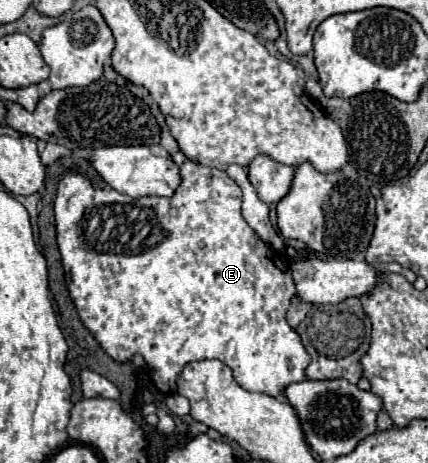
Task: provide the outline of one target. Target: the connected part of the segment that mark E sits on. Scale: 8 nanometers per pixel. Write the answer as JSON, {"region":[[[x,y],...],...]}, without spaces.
{"region":[[[194,162],[182,164],[182,184],[172,198],[160,198],[160,196],[130,198],[126,194],[114,192],[114,188],[94,188],[90,178],[80,172],[68,172],[58,182],[58,194],[56,194],[56,202],[54,202],[58,248],[60,248],[62,266],[64,266],[64,274],[66,274],[66,286],[68,286],[70,298],[74,300],[74,304],[78,308],[78,316],[82,318],[84,326],[92,332],[92,336],[100,342],[102,350],[108,356],[112,356],[116,362],[126,362],[134,354],[142,354],[150,368],[156,388],[162,390],[164,394],[176,394],[176,376],[188,362],[206,360],[206,358],[218,358],[224,364],[228,364],[234,370],[236,382],[242,384],[244,388],[248,388],[252,392],[264,392],[274,398],[278,398],[282,394],[284,386],[306,378],[304,370],[310,364],[310,356],[308,356],[306,348],[302,346],[300,336],[286,322],[286,310],[290,306],[292,296],[296,294],[294,282],[290,276],[290,268],[246,224],[246,220],[240,214],[240,206],[242,206],[242,190],[224,170],[206,168],[206,166],[194,164]]]}

